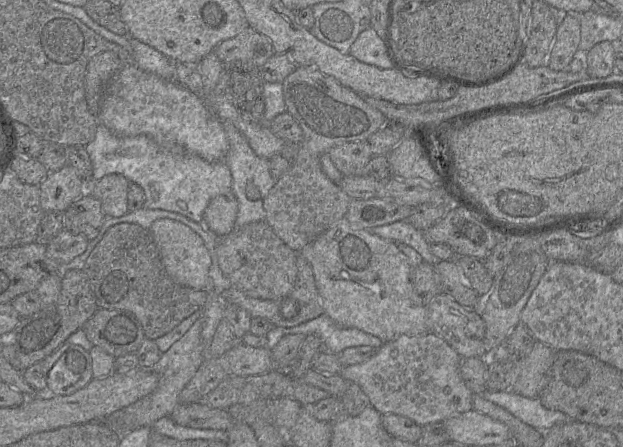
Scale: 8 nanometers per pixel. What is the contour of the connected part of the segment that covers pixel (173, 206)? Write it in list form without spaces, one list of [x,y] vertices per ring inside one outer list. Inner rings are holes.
[[[99,123],[94,139],[85,148],[93,165],[90,182],[107,174],[122,174],[144,190],[143,209],[175,212],[205,229],[204,212],[210,200],[232,191],[232,175],[225,161],[210,162],[194,154],[171,151],[147,135],[116,135]]]

